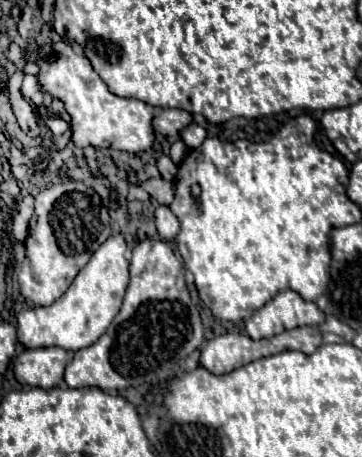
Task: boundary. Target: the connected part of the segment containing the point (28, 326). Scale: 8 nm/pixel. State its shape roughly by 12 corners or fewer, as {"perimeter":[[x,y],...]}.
{"perimeter":[[110,237],[48,307],[18,313],[26,349],[100,339],[128,287],[126,241]]}

